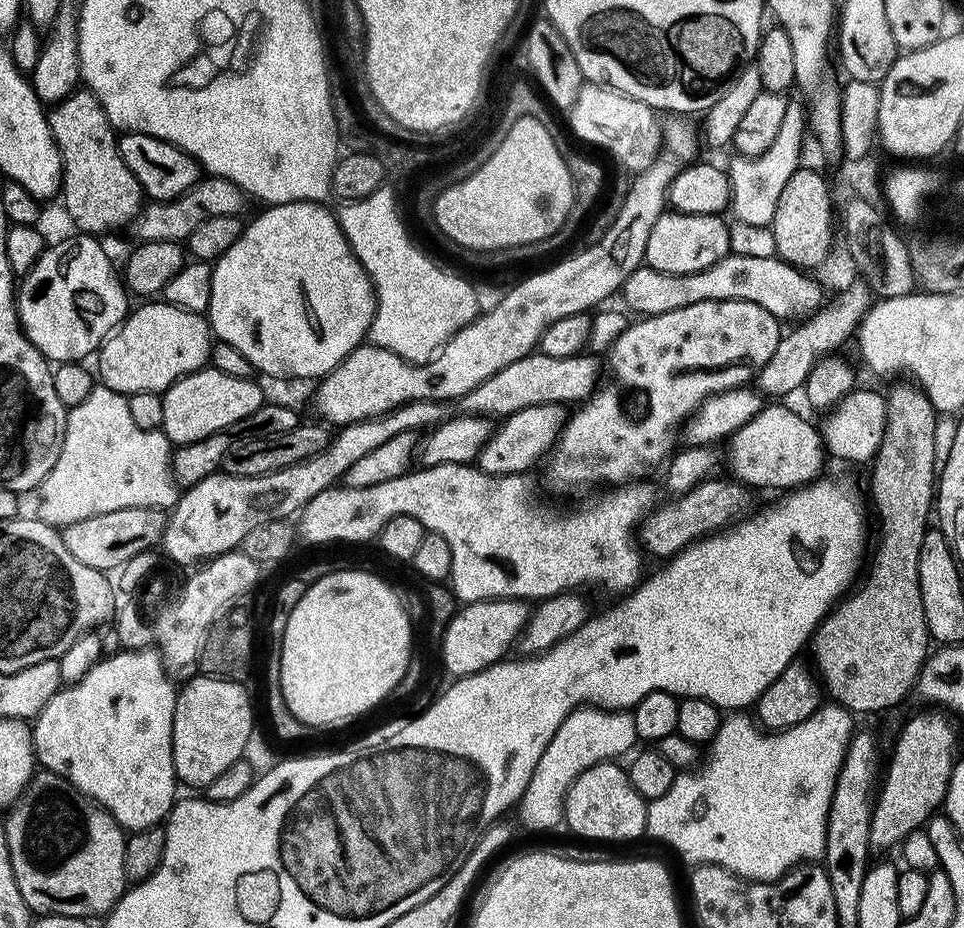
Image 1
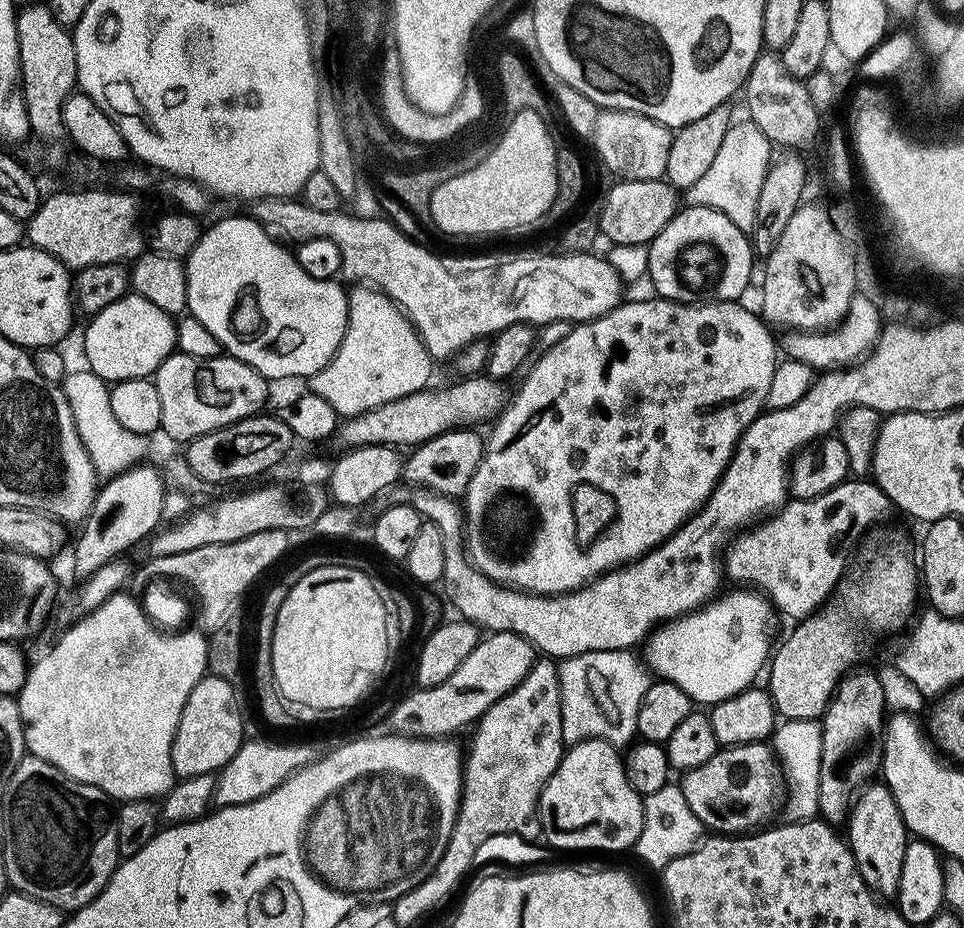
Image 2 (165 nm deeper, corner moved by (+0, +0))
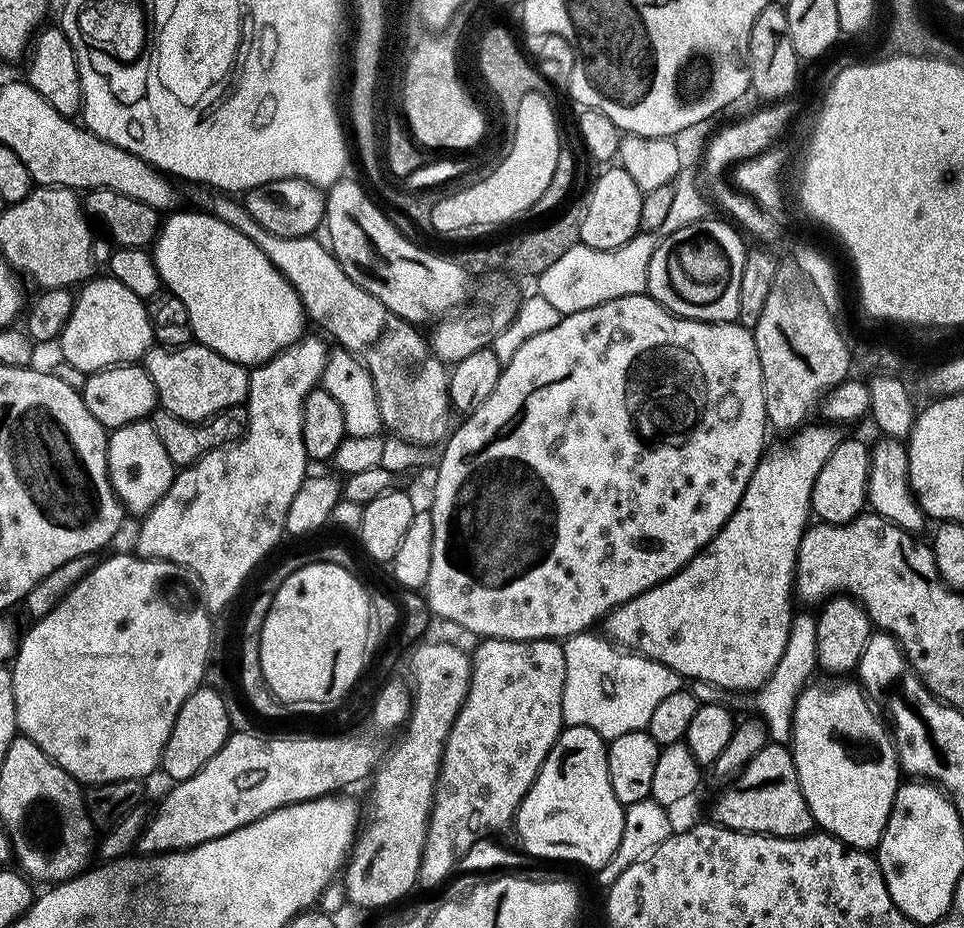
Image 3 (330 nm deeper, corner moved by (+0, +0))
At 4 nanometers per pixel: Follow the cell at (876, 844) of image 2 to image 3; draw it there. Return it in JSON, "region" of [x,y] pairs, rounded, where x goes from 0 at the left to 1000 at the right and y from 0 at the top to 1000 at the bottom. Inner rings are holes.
{"region":[[[888,735],[871,737],[868,741],[838,741],[831,750],[829,747],[825,751],[820,798],[828,843],[832,847],[832,856],[836,860],[836,869],[842,875],[843,885],[880,913],[897,916],[907,916],[913,909],[919,886],[925,876],[929,853],[936,844],[929,798],[918,777],[909,773],[904,761],[895,740]]]}

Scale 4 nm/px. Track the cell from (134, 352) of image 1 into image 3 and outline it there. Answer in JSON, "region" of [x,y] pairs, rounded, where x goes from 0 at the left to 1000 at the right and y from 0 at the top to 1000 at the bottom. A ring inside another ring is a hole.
{"region":[[[93,301],[82,311],[76,336],[60,365],[66,391],[88,403],[148,389],[160,371],[155,329],[127,304],[104,301]]]}

